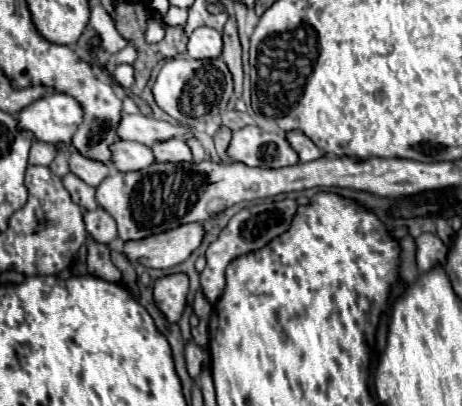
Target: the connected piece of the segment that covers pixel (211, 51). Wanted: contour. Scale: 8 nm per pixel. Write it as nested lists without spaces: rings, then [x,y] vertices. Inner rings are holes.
[[[198,27],[188,37],[186,53],[192,59],[214,59],[222,53],[222,35],[212,27]]]

